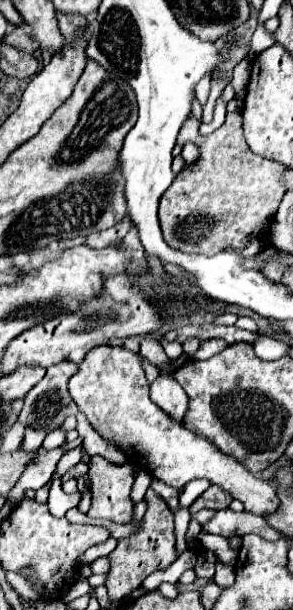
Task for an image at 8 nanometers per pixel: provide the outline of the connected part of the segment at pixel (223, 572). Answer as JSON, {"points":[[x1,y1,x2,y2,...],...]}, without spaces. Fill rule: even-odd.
{"points":[[216,560,216,574,214,574,214,582,228,588,234,584,234,566,228,566,220,560]]}

